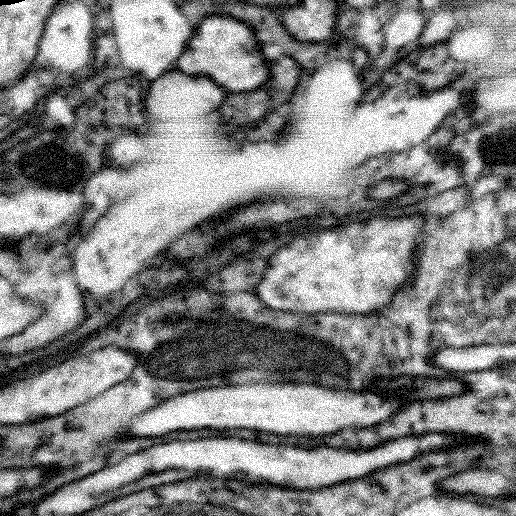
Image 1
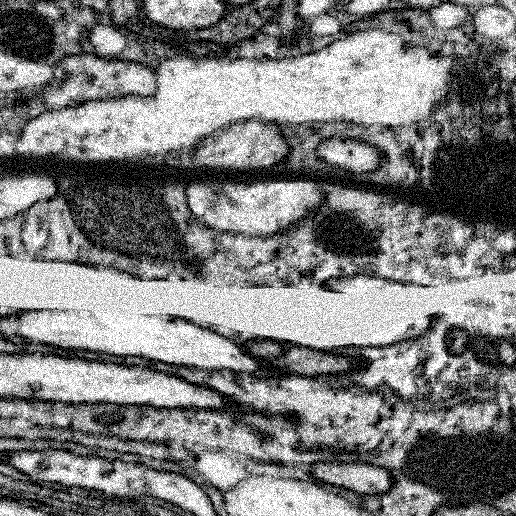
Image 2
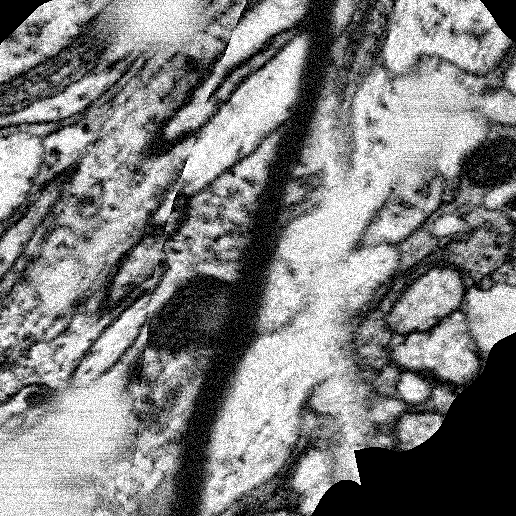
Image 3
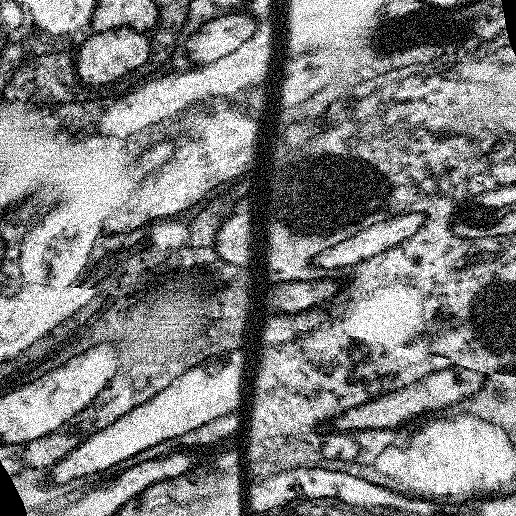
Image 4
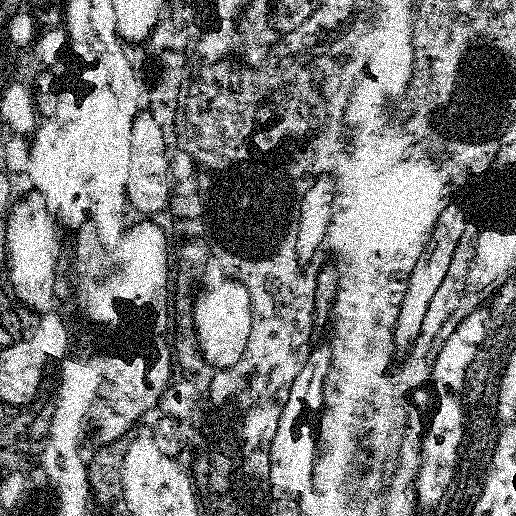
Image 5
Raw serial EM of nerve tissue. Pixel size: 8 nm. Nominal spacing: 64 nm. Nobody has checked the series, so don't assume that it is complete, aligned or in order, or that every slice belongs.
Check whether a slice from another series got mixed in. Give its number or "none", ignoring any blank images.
none

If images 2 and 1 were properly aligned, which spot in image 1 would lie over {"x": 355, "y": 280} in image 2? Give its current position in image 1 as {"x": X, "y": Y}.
{"x": 437, "y": 352}

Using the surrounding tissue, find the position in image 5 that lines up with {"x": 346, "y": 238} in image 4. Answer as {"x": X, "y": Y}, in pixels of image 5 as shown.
{"x": 297, "y": 217}

